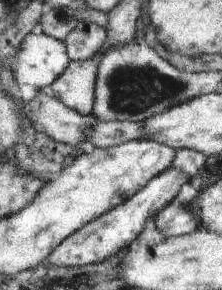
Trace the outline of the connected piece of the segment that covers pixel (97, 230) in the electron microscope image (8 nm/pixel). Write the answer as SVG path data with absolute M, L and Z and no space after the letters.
M171 167L160 173L158 177L151 178L150 184L139 190L134 197L128 198L122 205L116 205L107 213L96 217L66 238L64 242L55 248L55 252L46 260L54 266L81 267L87 264L102 262L108 256L116 254L125 246L132 245L135 238L143 232L144 223L154 212L160 212L170 202L174 202L180 188L190 178L181 170Z

